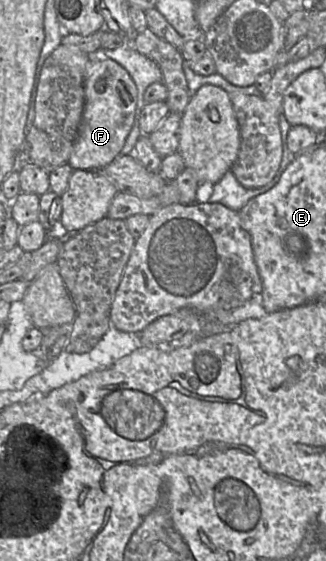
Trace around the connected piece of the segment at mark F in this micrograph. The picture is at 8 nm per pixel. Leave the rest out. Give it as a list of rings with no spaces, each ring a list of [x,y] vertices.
[[[91,55],[85,77],[85,107],[68,164],[73,170],[101,170],[113,162],[125,145],[135,120],[137,87],[128,71],[116,61]]]

